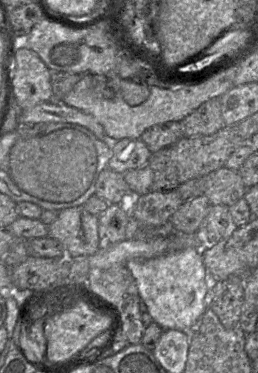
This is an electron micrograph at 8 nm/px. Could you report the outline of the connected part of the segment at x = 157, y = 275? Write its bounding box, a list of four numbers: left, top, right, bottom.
[126,247,210,332]

